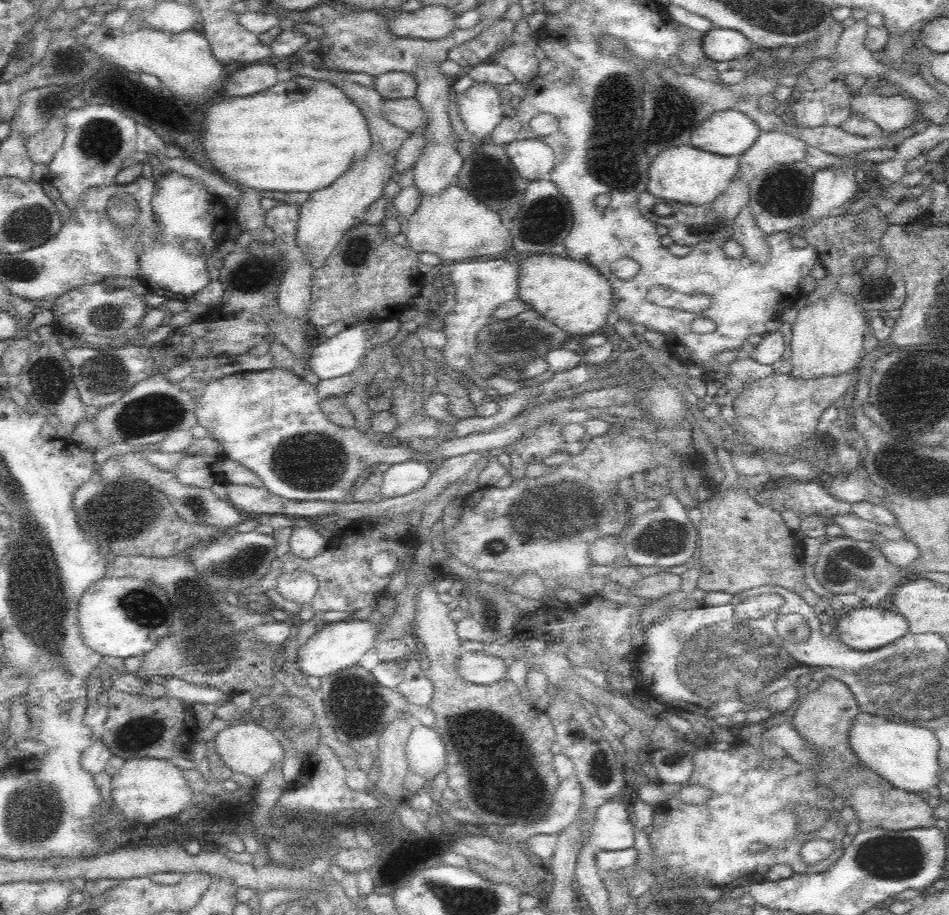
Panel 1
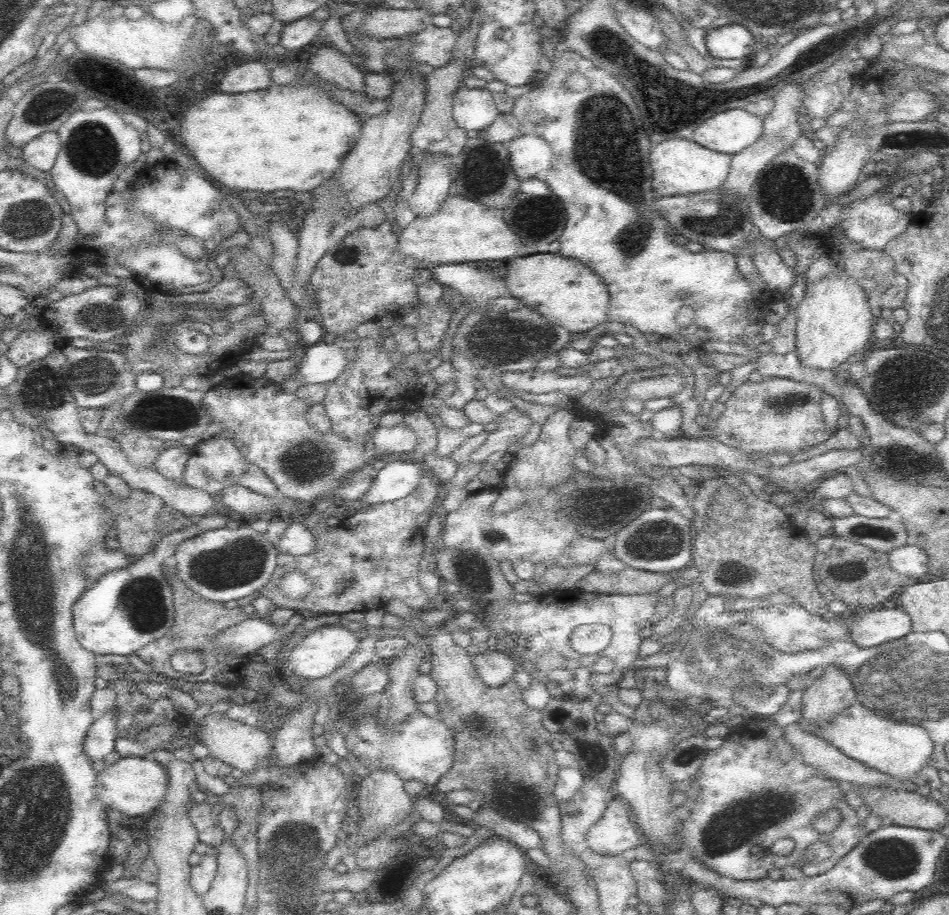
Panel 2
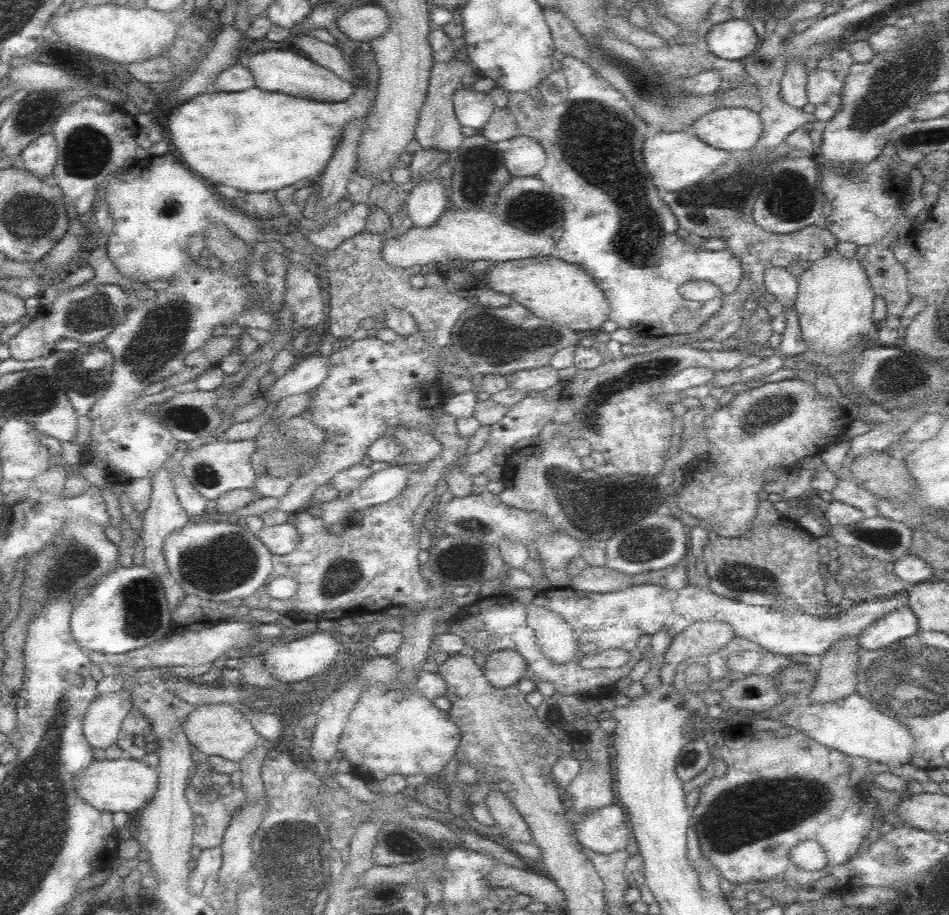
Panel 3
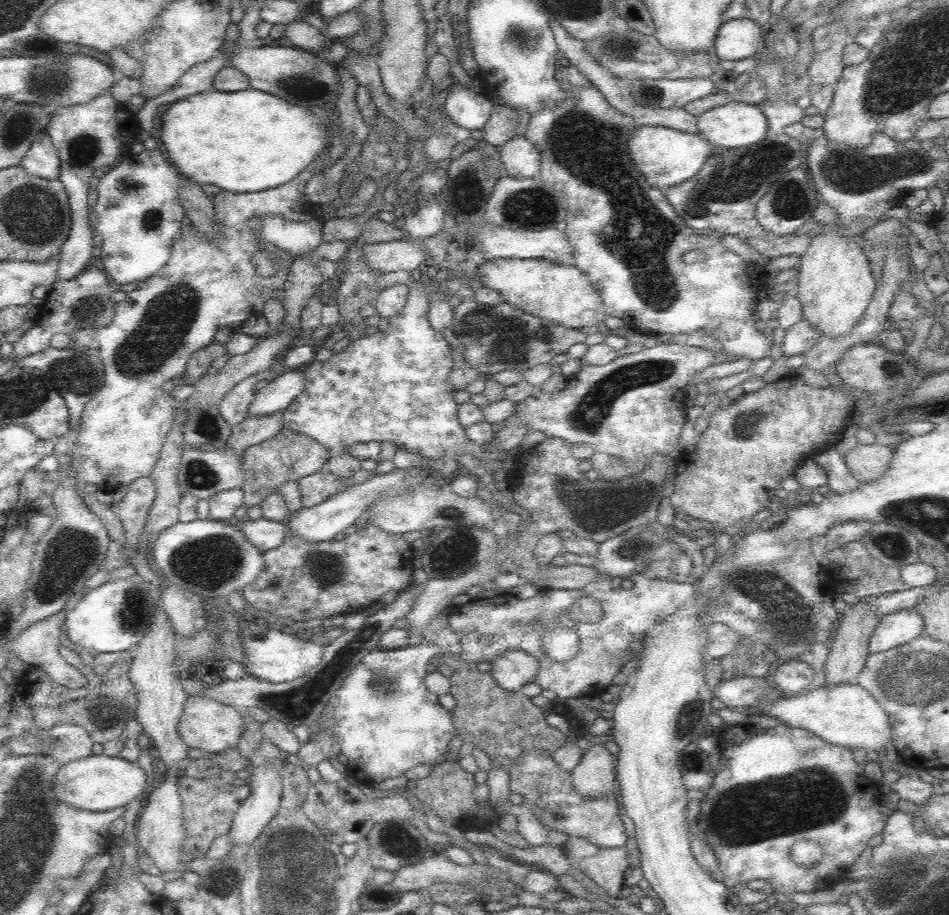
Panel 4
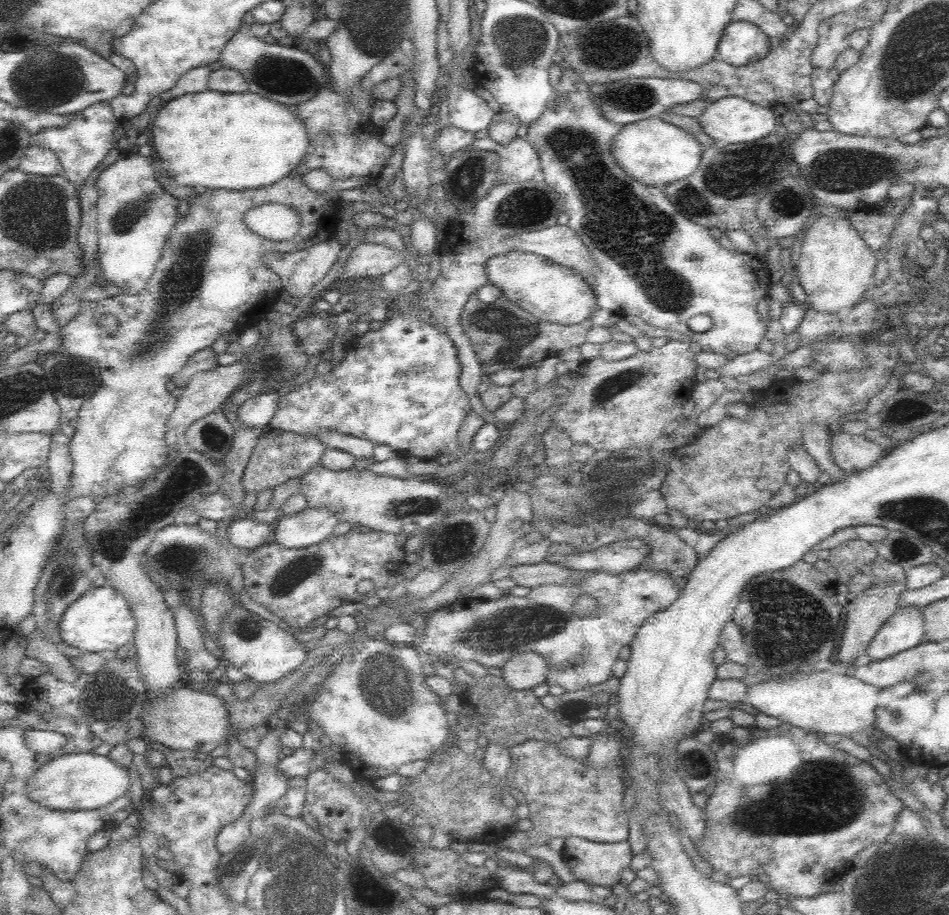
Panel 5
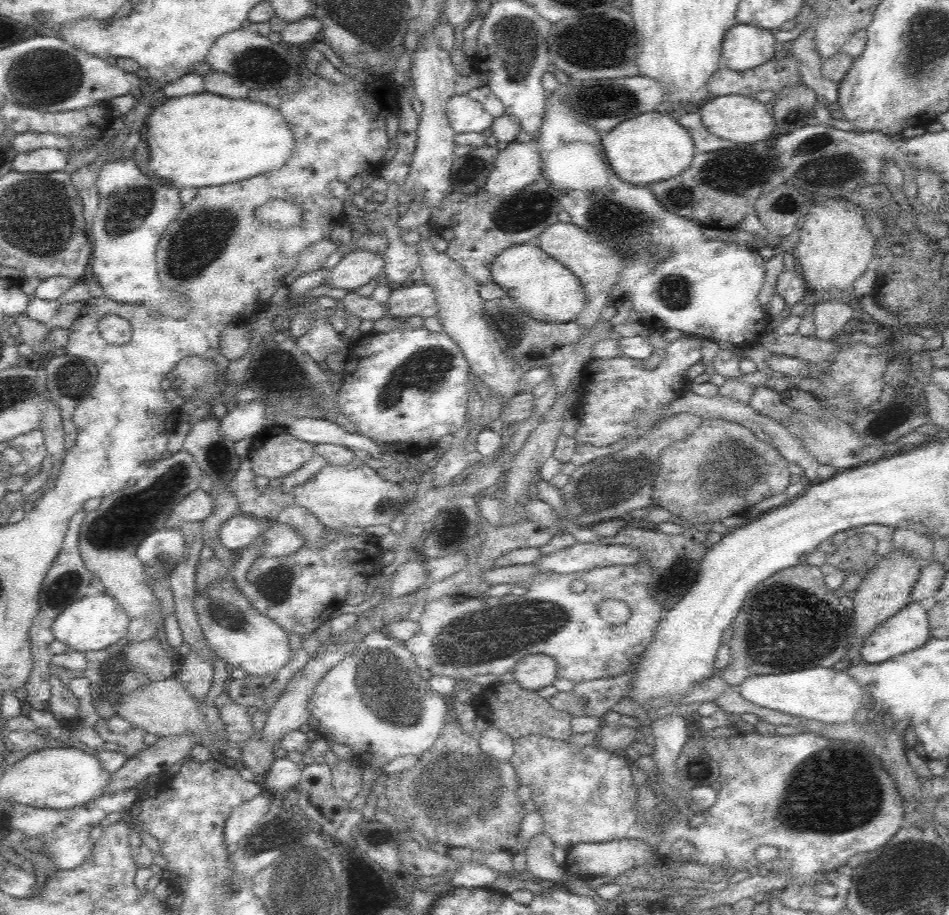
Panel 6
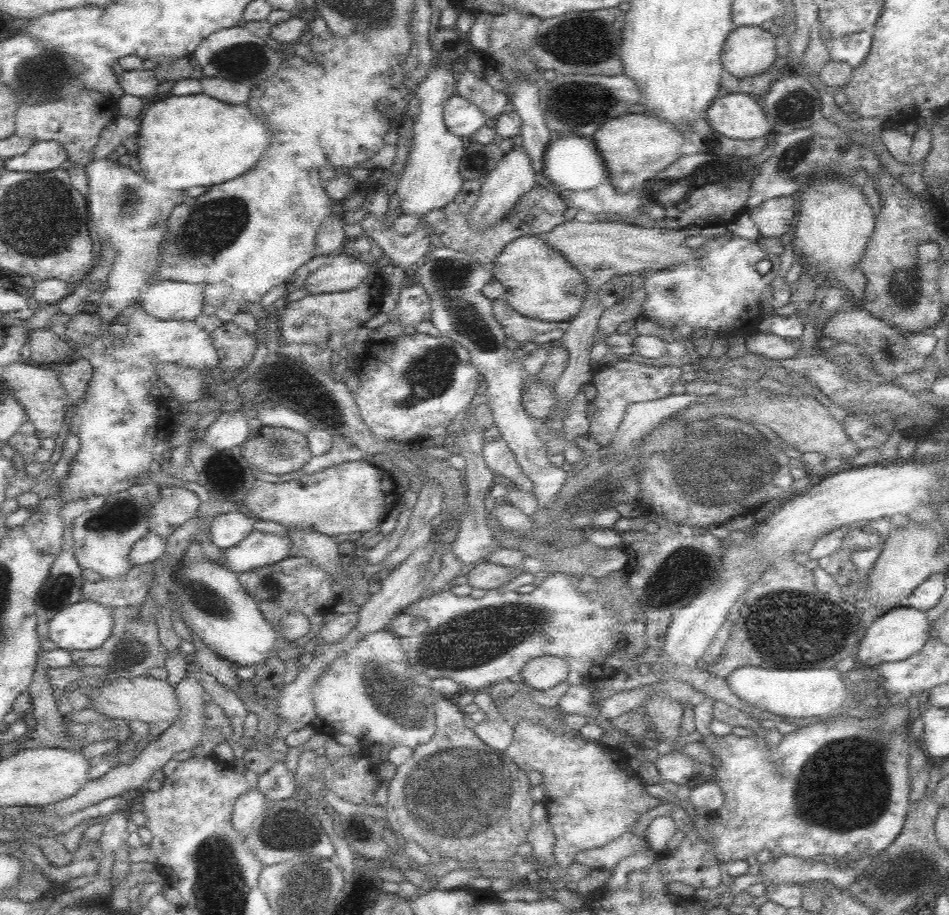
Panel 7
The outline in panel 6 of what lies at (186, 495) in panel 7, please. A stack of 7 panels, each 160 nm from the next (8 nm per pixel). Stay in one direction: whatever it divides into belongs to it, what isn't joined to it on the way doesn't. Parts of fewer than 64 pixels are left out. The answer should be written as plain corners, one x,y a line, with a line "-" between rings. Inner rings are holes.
199,487
184,496
176,508
174,508
172,515
169,517
170,528
176,529
178,525
186,522
203,522
212,513
215,501
210,497
208,492

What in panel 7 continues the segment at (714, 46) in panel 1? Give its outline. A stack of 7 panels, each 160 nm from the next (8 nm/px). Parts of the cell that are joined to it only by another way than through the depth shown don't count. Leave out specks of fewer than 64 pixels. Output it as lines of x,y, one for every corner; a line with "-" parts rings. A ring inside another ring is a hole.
736,27
723,45
724,72
738,78
768,70
777,57
775,37
767,27

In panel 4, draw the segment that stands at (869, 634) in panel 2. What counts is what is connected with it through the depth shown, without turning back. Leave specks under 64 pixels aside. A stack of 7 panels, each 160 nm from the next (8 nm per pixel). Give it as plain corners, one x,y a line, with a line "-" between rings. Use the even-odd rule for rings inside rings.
914,608
902,609
882,616
869,640
869,654
886,652
922,635
924,619

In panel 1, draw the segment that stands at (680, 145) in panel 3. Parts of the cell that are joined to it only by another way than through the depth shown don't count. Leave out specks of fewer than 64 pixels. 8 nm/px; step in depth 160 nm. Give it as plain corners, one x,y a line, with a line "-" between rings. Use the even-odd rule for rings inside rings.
672,146
660,152
650,166
648,193
682,204
711,204
724,192
739,168
740,156
722,156
692,146

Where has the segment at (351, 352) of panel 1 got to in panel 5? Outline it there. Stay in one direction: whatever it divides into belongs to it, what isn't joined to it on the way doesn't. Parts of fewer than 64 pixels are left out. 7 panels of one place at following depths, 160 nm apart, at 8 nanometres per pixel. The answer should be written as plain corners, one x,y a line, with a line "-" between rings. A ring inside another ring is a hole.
264,390
248,398
237,408
238,419
244,427
264,429
278,410
280,394

